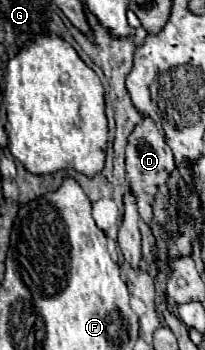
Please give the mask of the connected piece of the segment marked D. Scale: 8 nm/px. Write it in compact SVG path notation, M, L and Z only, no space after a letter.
M144 116L142 122L136 124L132 134L128 136L128 146L126 146L126 188L136 196L138 212L144 222L152 220L150 204L156 194L156 188L168 180L172 170L174 170L174 156L170 146L156 128L154 120L150 116Z

